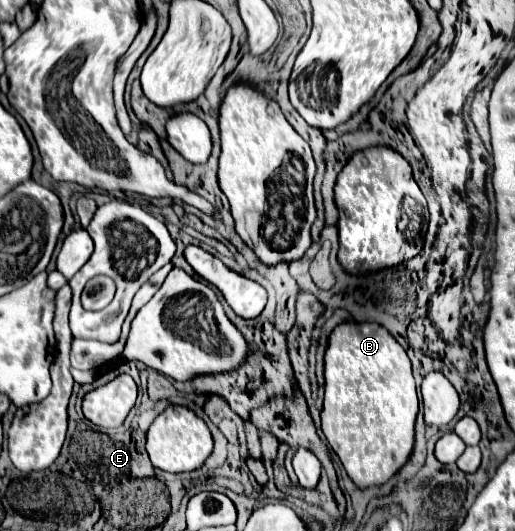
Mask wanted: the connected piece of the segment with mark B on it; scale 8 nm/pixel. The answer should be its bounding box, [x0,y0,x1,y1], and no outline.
[322,323,418,489]

